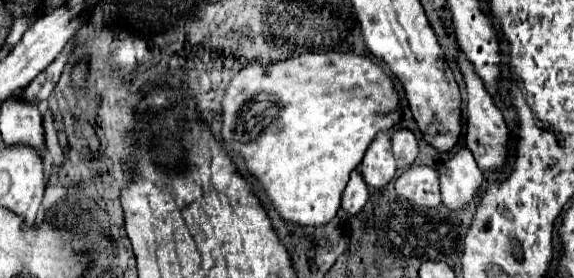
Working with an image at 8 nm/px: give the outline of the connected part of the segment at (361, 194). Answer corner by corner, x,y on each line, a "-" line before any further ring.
352,171
352,177
342,193
342,209
348,215
356,215
364,203
368,201
368,185
364,183
364,177
360,175
360,171

